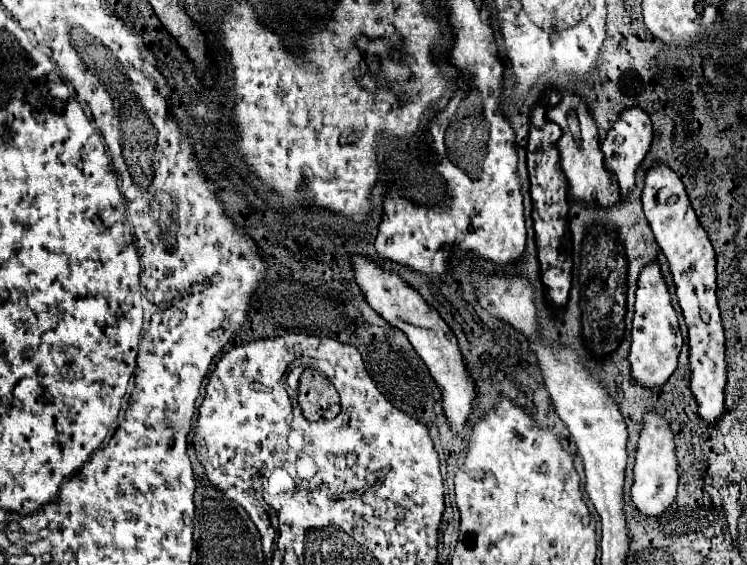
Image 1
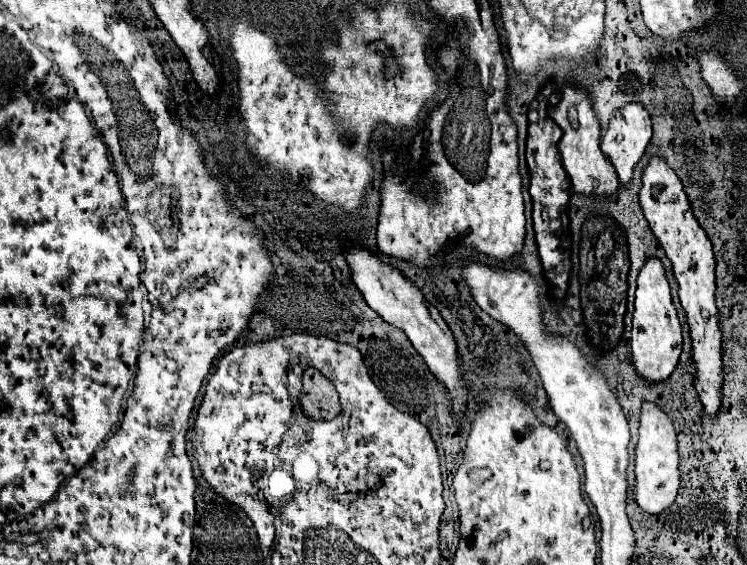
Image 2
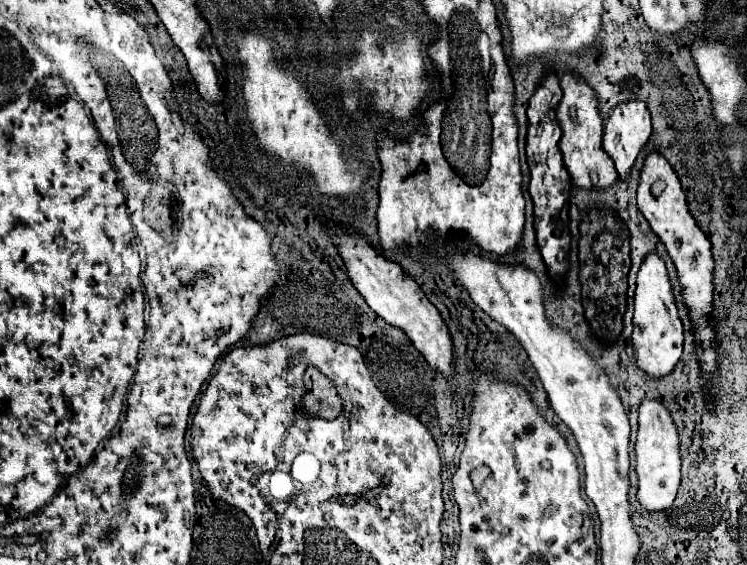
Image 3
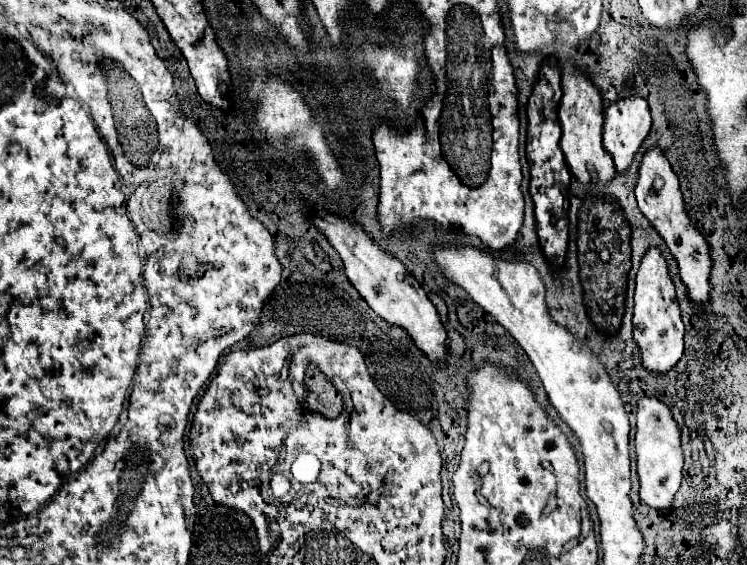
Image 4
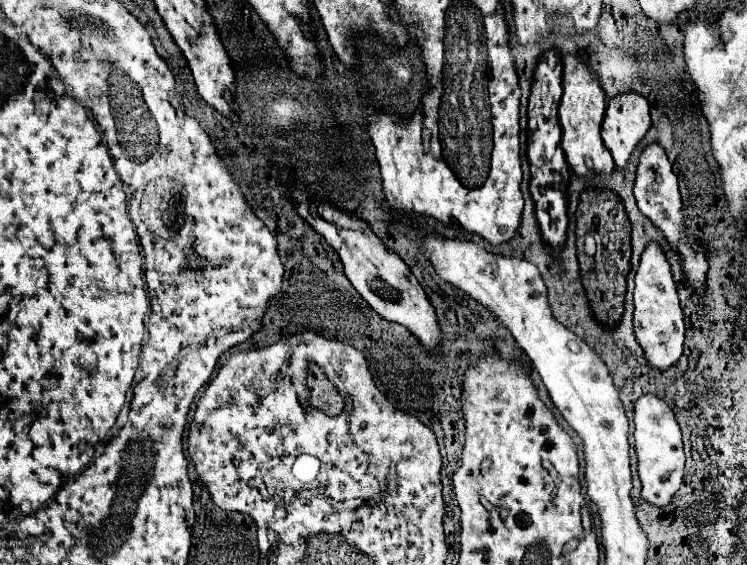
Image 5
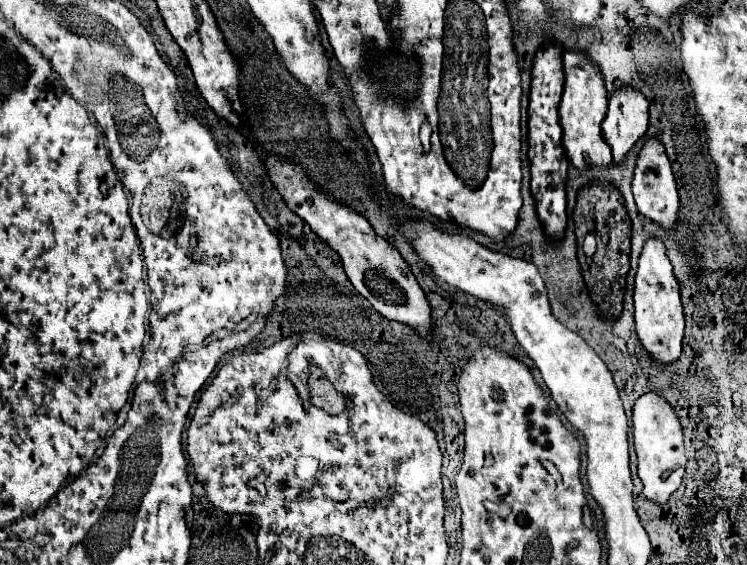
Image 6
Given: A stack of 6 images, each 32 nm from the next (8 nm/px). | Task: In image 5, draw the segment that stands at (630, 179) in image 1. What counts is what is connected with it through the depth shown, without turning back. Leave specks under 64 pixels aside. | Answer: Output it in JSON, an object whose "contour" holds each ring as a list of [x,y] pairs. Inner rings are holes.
{"contour":[[[626,92],[608,100],[602,122],[602,138],[618,168],[624,168],[636,144],[650,128],[650,104],[636,92]]]}

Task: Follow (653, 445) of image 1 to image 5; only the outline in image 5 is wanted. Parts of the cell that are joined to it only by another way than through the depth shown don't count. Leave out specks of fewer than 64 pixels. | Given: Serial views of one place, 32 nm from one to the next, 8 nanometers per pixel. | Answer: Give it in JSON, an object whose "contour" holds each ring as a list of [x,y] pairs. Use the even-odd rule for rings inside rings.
{"contour":[[[644,394],[634,404],[634,448],[638,456],[638,476],[642,480],[642,498],[654,506],[670,504],[684,474],[682,432],[672,408],[656,394]]]}

